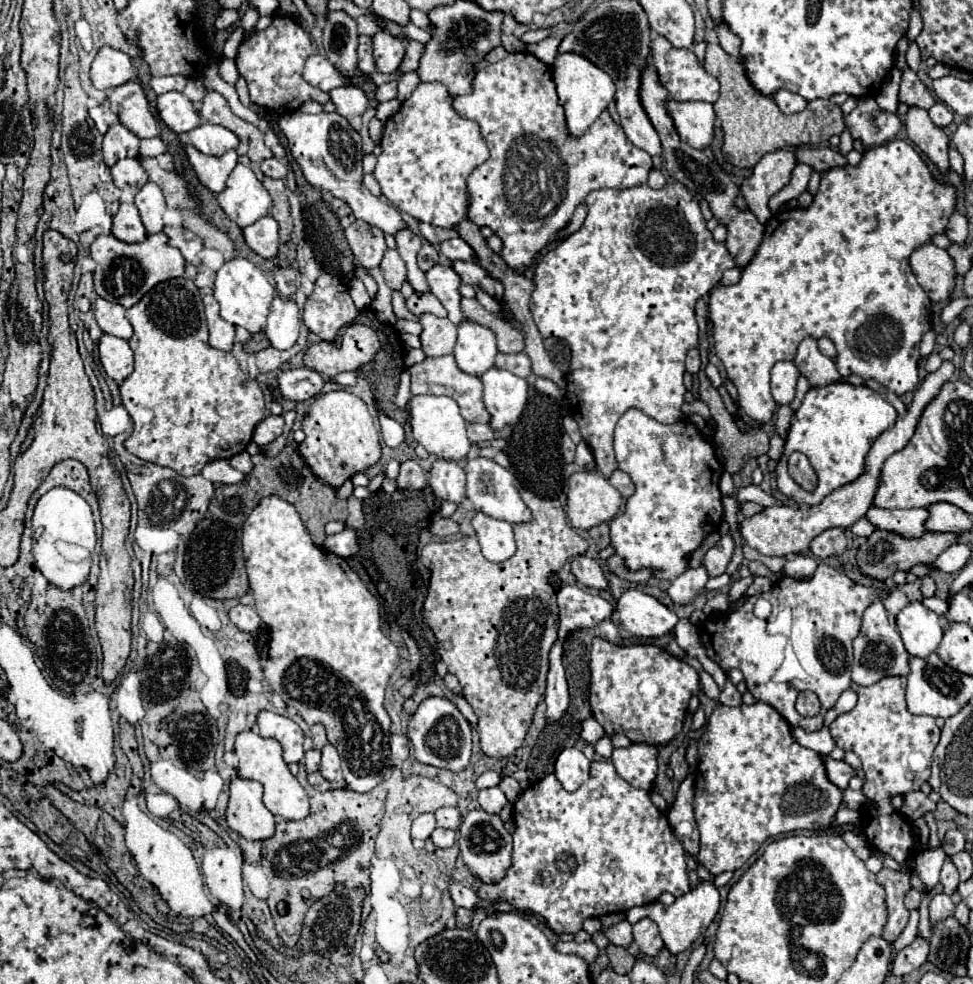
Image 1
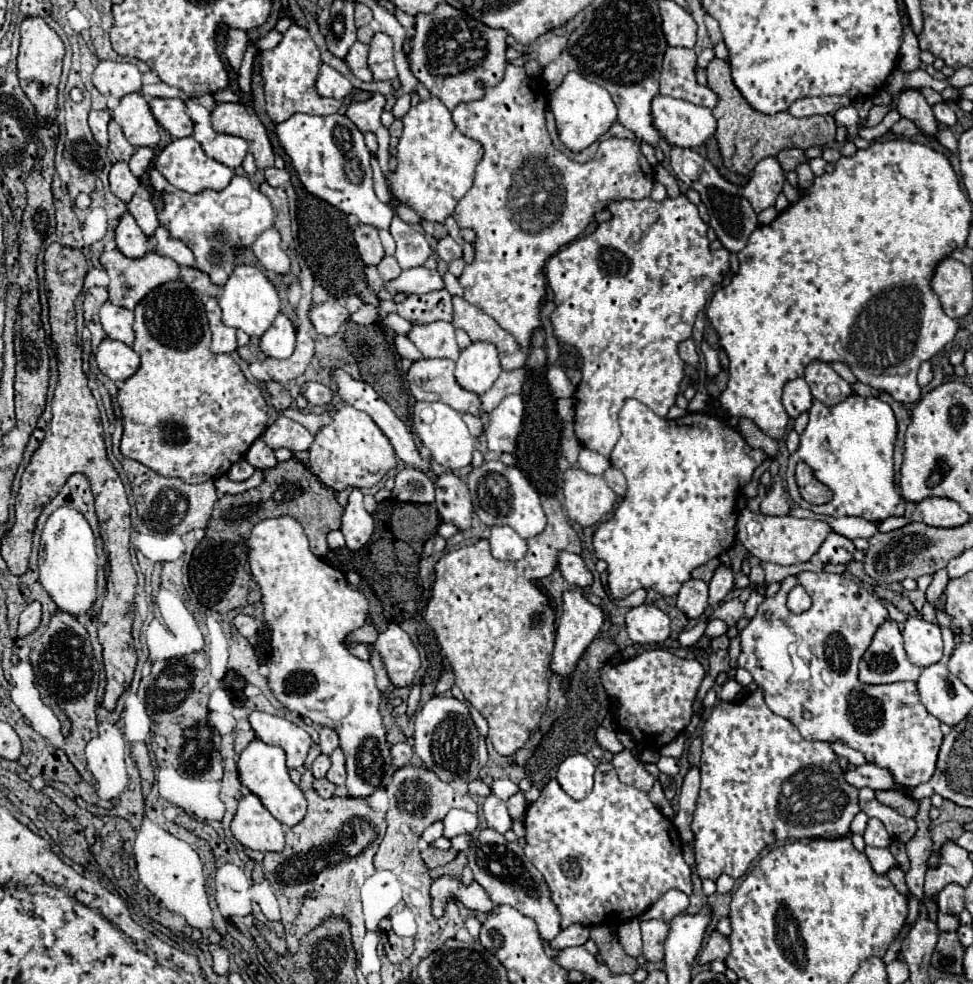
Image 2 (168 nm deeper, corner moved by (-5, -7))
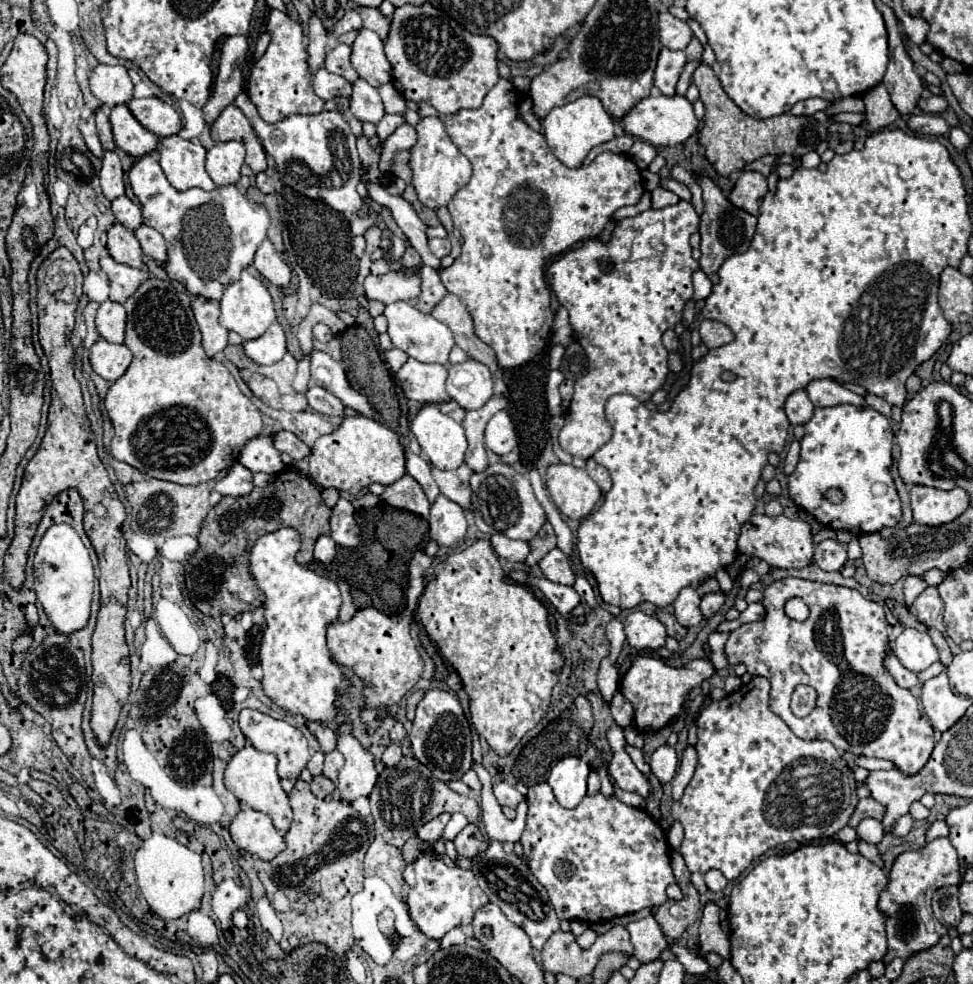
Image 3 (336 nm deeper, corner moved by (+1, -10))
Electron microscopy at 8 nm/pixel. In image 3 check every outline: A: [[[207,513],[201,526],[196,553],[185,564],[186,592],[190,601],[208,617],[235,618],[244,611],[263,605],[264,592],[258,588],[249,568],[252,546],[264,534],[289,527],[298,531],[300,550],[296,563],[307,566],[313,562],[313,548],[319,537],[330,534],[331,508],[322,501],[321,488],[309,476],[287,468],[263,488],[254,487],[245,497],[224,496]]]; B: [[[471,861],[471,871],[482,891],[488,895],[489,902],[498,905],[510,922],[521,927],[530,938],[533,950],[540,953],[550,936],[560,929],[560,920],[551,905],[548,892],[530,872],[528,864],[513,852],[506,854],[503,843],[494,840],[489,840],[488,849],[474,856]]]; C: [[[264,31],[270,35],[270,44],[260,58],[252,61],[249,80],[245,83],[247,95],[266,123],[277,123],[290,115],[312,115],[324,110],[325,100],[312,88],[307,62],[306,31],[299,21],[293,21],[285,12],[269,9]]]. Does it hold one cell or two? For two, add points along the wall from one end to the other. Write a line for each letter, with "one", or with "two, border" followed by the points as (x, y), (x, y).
A: one
B: one
C: one

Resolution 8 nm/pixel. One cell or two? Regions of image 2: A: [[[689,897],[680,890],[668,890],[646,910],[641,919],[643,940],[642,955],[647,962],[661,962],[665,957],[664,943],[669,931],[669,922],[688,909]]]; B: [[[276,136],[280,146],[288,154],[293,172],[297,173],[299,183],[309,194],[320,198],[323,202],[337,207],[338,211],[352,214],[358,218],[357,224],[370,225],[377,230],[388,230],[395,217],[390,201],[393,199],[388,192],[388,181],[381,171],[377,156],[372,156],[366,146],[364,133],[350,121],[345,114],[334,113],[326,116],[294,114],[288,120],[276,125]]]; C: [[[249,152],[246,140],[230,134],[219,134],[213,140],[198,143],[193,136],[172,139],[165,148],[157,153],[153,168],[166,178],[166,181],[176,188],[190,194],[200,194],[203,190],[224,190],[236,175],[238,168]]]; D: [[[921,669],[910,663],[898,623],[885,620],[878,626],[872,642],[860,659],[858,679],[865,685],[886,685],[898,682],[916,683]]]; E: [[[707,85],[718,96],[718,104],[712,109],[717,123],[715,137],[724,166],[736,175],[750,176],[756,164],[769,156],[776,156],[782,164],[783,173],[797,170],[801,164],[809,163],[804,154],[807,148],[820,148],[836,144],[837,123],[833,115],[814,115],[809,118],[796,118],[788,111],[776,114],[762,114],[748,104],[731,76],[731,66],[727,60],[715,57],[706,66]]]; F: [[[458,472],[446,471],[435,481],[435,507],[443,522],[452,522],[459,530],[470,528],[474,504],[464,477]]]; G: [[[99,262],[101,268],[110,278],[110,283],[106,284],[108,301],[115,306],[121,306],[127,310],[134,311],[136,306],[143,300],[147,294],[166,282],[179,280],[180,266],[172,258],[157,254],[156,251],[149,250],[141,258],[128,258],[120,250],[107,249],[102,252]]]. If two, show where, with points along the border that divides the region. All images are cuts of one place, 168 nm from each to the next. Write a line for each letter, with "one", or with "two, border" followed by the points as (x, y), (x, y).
A: two, border (641, 921), (657, 918), (668, 923)
B: two, border (371, 154), (369, 156), (369, 165), (372, 170), (371, 187), (375, 195), (388, 205)
C: two, border (201, 145), (201, 149), (209, 157), (233, 169)
D: one
E: two, border (804, 150), (799, 147), (788, 147), (781, 149), (775, 155)
F: one
G: one

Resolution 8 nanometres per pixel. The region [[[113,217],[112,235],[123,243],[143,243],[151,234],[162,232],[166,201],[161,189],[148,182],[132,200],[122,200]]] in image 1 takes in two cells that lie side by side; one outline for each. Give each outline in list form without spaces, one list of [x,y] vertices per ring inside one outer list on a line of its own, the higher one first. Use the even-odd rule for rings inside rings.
[[[145,183],[138,193],[132,195],[132,200],[139,210],[146,233],[151,235],[162,232],[166,201],[161,189],[155,183]]]
[[[122,200],[119,211],[113,217],[112,235],[123,241],[123,243],[143,243],[148,233],[141,222],[139,210],[135,207],[133,200]]]

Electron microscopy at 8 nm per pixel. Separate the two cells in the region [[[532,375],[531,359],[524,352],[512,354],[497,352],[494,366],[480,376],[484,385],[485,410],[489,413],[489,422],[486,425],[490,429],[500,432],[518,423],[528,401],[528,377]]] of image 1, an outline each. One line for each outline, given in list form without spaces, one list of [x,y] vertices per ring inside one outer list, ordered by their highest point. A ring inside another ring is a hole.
[[[497,352],[494,366],[497,369],[506,369],[506,371],[510,371],[513,375],[525,380],[533,375],[531,359],[524,352],[512,354]]]
[[[495,366],[480,379],[484,385],[485,410],[489,413],[486,425],[500,432],[518,423],[528,401],[528,380]]]

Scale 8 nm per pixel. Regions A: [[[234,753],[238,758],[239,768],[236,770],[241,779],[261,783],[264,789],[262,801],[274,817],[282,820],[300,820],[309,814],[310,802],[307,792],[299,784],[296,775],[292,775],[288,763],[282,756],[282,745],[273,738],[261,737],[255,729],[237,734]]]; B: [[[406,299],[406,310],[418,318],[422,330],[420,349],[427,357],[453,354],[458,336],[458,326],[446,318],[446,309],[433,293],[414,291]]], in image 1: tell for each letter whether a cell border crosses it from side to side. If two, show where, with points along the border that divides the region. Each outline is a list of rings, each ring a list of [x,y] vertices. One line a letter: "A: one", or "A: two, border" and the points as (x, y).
A: one
B: two, border (418, 318), (426, 313), (445, 318)

